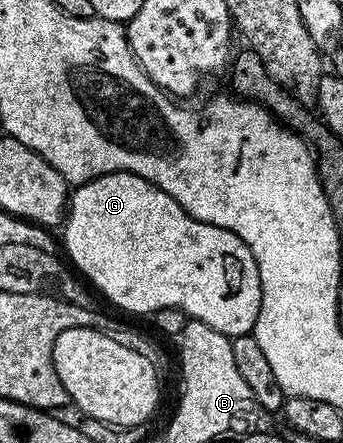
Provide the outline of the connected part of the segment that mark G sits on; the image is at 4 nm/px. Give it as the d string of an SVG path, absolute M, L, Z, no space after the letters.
M118 170L115 174L106 174L88 182L78 183L70 191L69 205L66 207L65 221L62 226L63 238L61 234L61 242L62 245L63 242L67 245L68 255L66 254L66 257L69 259L70 265L100 295L103 293L113 305L120 306L121 309L128 310L131 314L146 314L146 316L153 315L159 309L181 309L188 319L209 324L209 328L217 328L217 332L221 332L229 339L254 331L257 312L261 312L261 276L257 272L253 252L249 252L247 245L233 232L229 232L225 228L217 228L213 224L205 224L201 220L189 216L185 212L185 208L181 208L181 204L177 204L177 200L173 200L173 196L169 196L163 190L158 190L152 182L147 182L141 176L129 174L125 170Z

